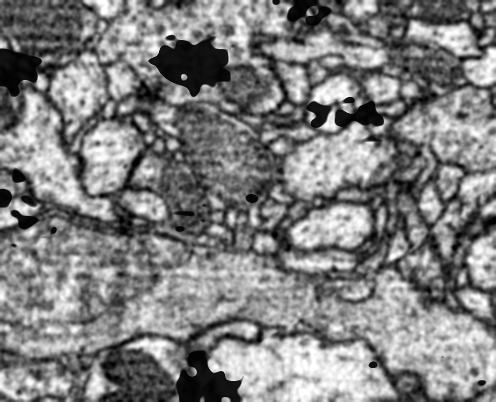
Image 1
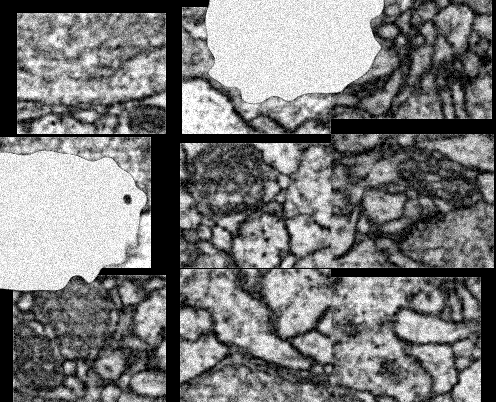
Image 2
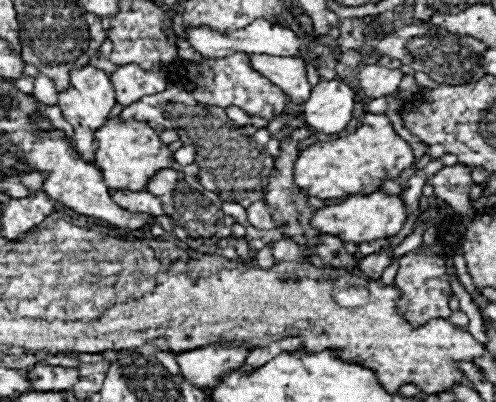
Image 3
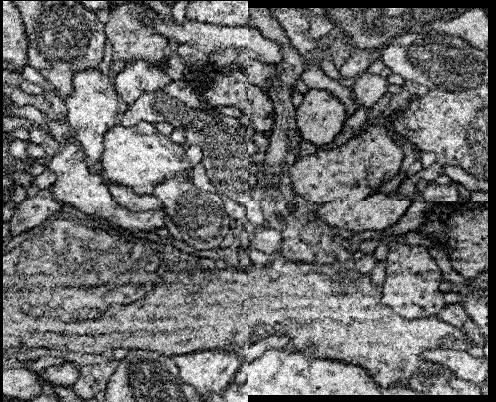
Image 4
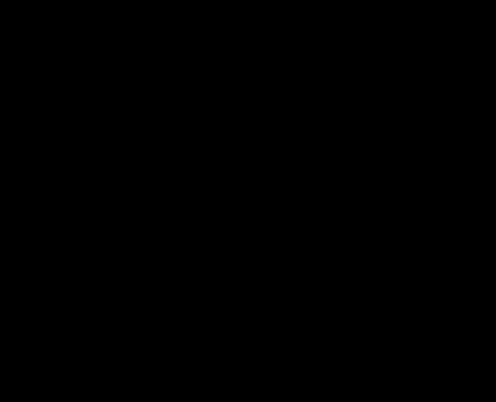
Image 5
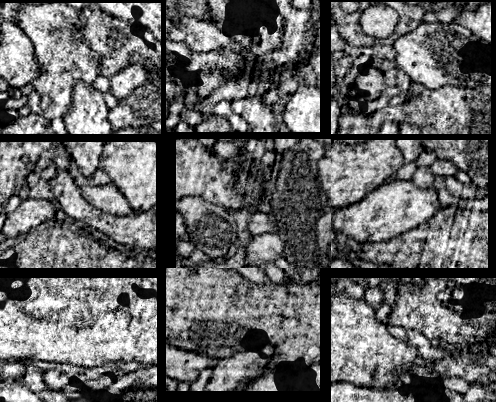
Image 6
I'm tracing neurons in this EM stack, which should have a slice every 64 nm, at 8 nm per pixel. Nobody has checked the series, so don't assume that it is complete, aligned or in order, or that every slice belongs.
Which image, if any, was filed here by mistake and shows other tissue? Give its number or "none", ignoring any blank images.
none

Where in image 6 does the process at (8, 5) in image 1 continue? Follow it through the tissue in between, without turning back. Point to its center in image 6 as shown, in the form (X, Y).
(65, 59)

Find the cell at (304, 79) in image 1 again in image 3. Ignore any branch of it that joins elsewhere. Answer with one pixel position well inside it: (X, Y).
(288, 73)

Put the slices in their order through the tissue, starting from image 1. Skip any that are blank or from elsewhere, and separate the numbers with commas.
1, 2, 3, 4, 6

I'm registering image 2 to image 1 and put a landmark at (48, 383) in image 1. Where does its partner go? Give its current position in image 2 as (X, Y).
(73, 129)

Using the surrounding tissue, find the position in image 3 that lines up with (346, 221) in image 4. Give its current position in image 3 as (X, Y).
(354, 229)

